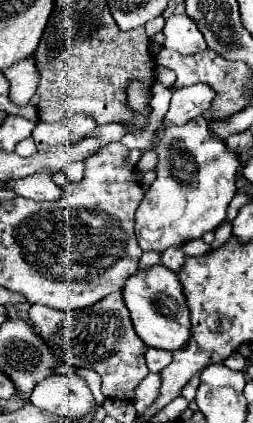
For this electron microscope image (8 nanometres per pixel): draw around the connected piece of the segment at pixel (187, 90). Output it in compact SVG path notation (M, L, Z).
M199 83L173 91L169 111L163 117L163 127L185 125L187 121L199 117L199 113L203 113L203 109L211 103L211 97L215 97L211 89Z

